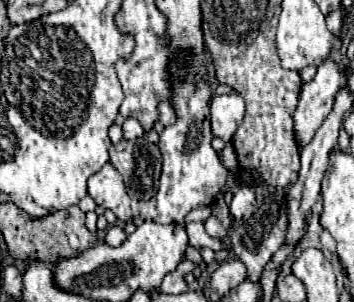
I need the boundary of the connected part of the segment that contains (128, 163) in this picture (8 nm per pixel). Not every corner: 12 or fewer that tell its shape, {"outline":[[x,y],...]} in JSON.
{"outline":[[143,140],[109,146],[133,200],[159,188],[161,152]]}

